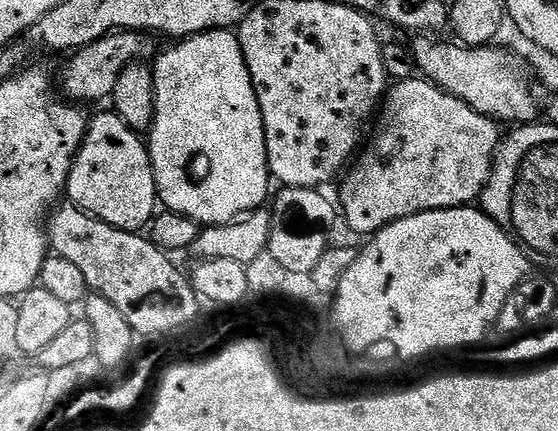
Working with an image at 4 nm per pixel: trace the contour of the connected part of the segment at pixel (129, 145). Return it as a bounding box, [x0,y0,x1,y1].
[66,111,158,233]

